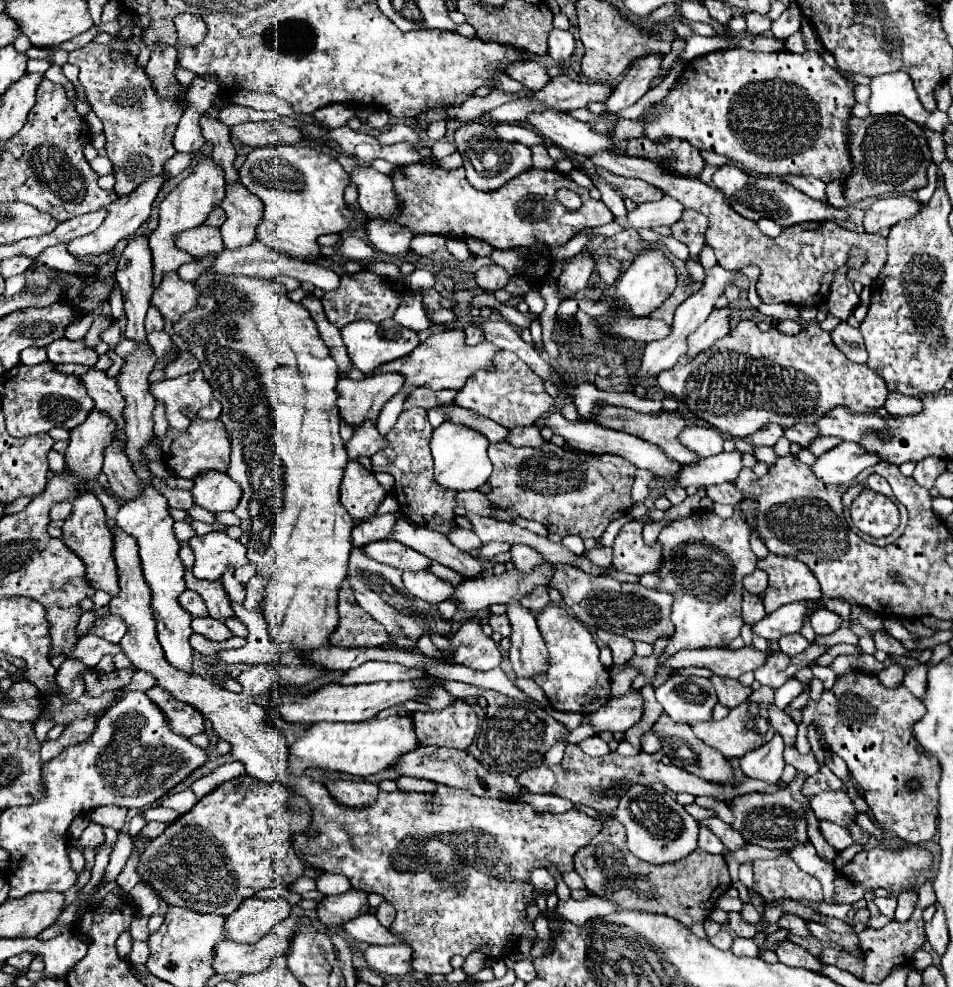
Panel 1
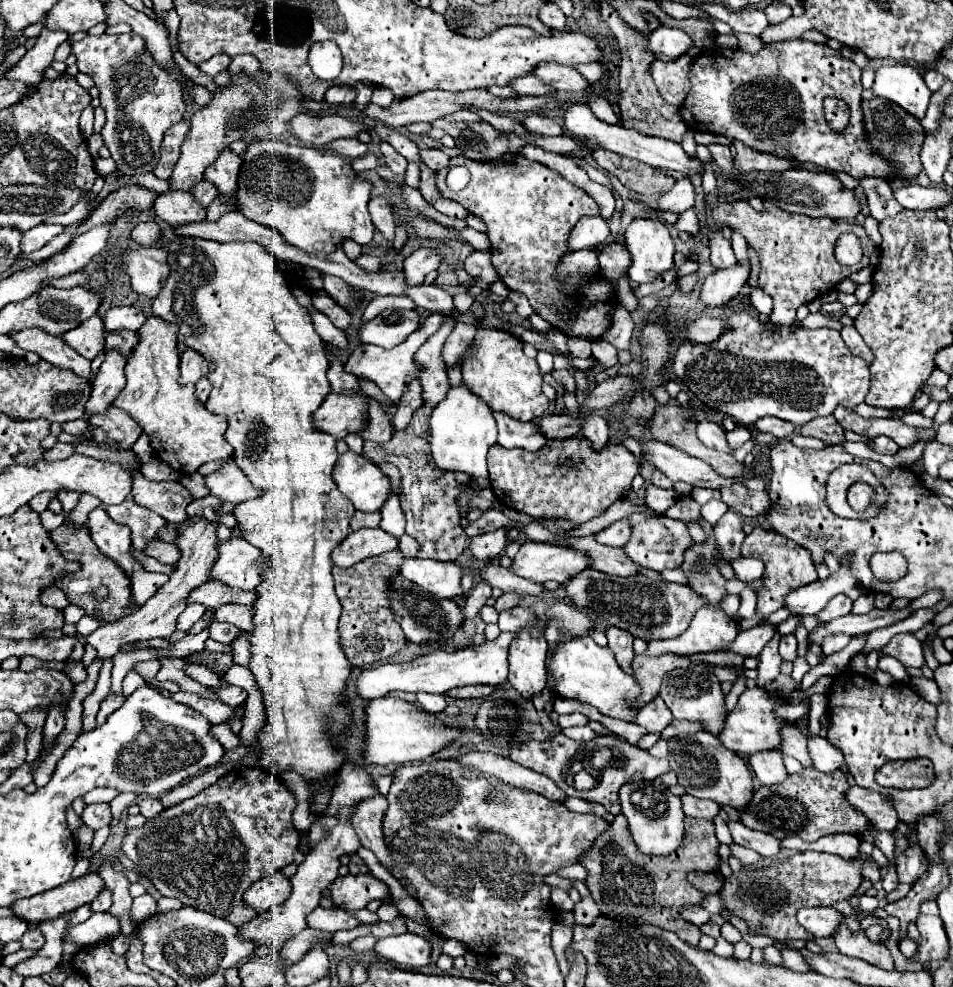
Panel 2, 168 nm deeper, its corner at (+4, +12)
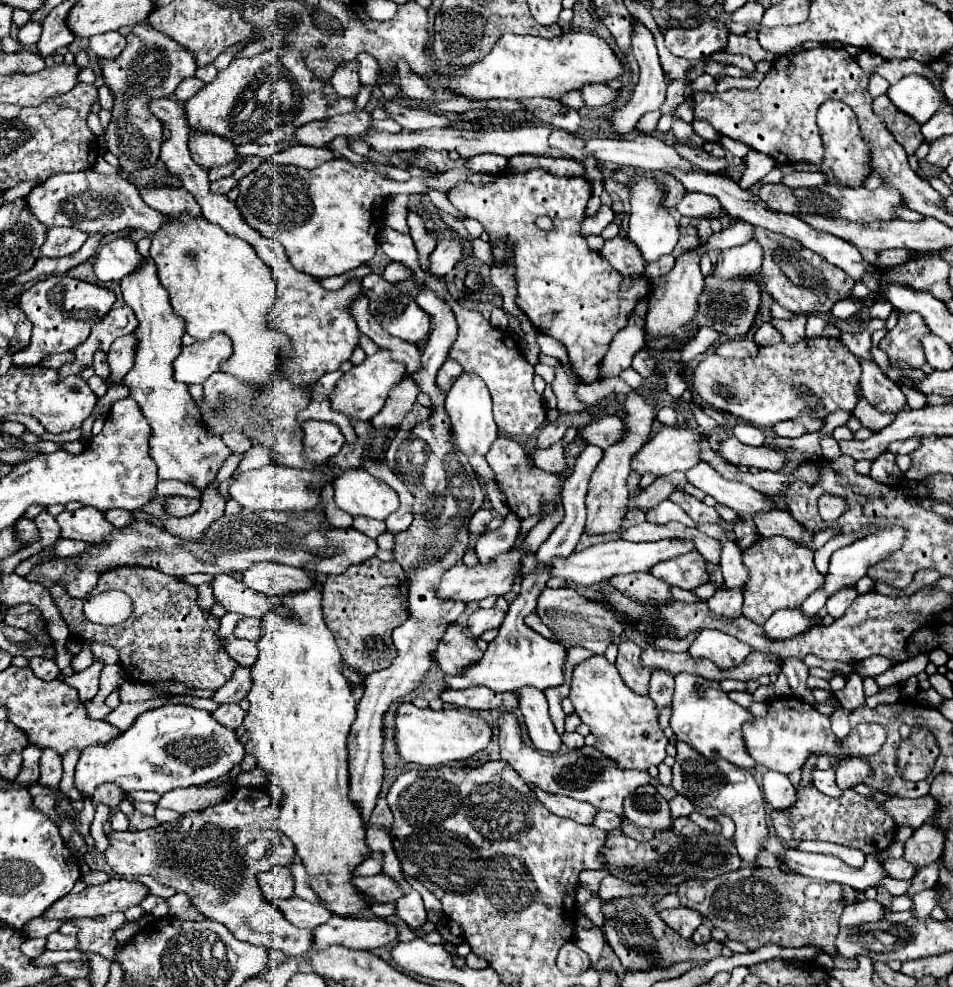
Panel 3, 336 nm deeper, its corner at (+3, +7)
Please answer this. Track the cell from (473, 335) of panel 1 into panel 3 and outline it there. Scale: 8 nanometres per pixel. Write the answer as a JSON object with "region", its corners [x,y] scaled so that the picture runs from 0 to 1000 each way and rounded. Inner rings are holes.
{"region":[[[470,364],[470,366],[462,372],[460,382],[458,382],[458,390],[464,394],[464,398],[468,398],[468,396],[472,394],[474,386],[476,386],[485,376],[487,376],[487,374],[485,374],[478,366],[474,366],[474,364]]]}

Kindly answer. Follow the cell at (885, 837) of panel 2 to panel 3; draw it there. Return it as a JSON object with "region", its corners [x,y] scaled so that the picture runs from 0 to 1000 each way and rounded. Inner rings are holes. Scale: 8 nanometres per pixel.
{"region":[[[932,865],[931,870],[925,875],[930,884],[935,890],[941,892],[954,892],[961,887],[961,878],[955,876],[949,869],[939,870]]]}

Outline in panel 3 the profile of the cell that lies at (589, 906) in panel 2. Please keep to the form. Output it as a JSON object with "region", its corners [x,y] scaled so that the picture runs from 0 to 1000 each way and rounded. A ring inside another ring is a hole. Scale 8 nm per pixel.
{"region":[[[604,939],[604,943],[602,943],[602,955],[617,968],[619,980],[625,980],[627,974],[630,974],[632,959],[634,959],[632,941],[630,939],[621,939],[621,941],[615,943],[611,939]]]}

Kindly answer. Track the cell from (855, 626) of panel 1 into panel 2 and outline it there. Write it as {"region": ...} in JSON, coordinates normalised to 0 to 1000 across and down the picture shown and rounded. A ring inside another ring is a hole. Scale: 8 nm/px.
{"region":[[[930,665],[930,667],[922,667],[921,676],[924,679],[933,681],[939,691],[952,692],[955,689],[955,685],[951,681],[951,677],[939,667]]]}

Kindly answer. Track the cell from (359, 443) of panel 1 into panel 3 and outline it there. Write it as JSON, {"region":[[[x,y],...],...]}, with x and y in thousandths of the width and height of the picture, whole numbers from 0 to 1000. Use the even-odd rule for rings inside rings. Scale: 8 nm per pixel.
{"region":[[[424,382],[424,386],[416,388],[411,392],[411,398],[407,400],[407,406],[405,406],[403,414],[390,425],[390,431],[395,435],[418,433],[420,427],[424,425],[424,420],[428,418],[428,414],[432,414],[432,410],[437,408],[439,398],[441,398],[439,388],[432,386],[430,382]]]}

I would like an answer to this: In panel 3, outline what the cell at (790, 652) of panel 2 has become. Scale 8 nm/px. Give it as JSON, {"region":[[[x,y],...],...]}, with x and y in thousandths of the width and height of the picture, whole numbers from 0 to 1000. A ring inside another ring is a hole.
{"region":[[[823,668],[821,682],[825,684],[827,694],[829,694],[833,706],[839,706],[839,708],[848,710],[850,714],[856,714],[854,704],[852,704],[852,700],[850,700],[848,694],[846,694],[846,688],[848,688],[848,676],[844,674],[844,670],[839,670],[839,668]]]}

